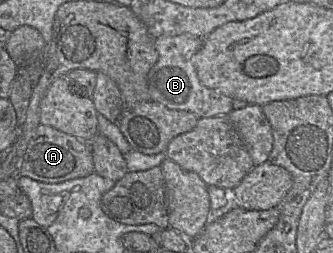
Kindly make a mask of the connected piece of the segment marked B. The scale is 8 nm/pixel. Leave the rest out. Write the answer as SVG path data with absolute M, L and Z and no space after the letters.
M188 34L155 39L159 58L147 78L151 101L169 109L193 112L199 118L228 115L233 110L232 98L205 87L199 81L194 66L194 55L202 47L204 39Z

